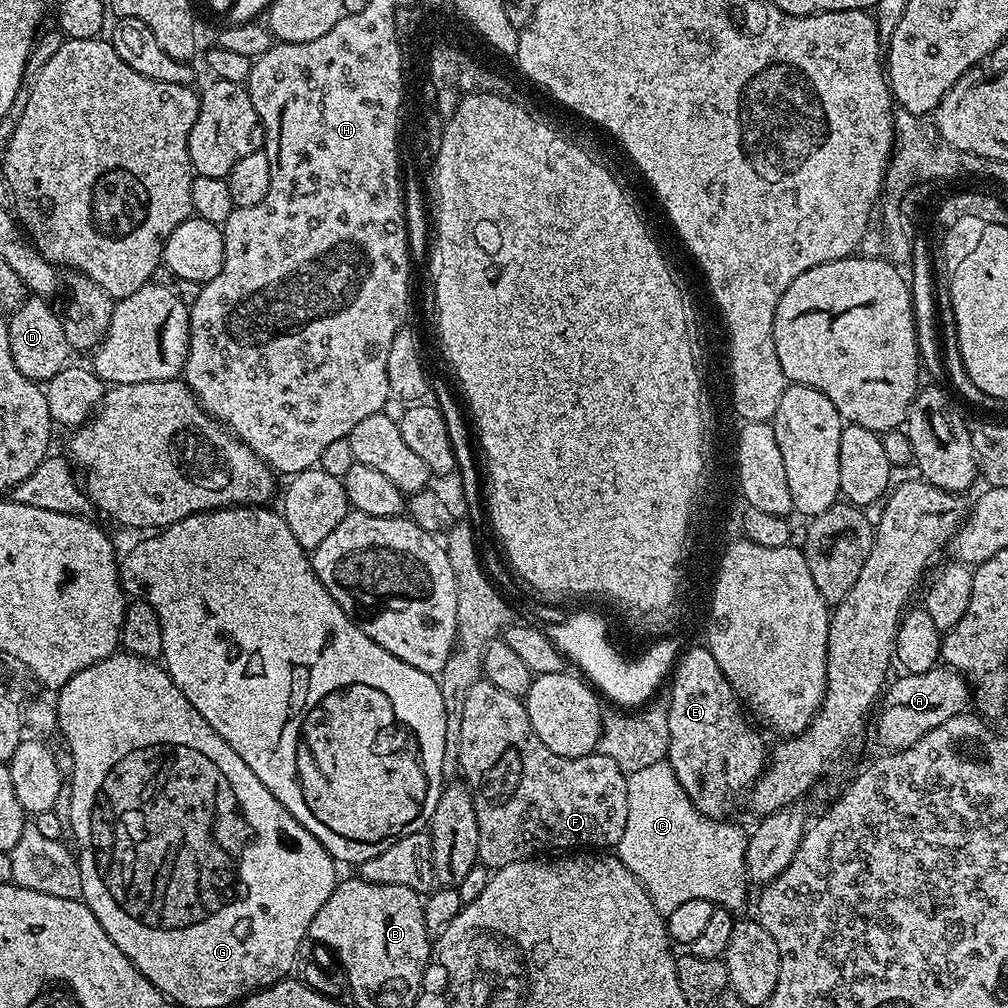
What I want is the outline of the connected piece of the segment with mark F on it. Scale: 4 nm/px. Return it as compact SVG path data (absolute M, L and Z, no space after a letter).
M481 679L466 694L466 703L462 706L462 734L460 735L460 766L463 783L472 791L474 802L474 814L478 818L478 860L485 868L495 870L502 866L510 866L510 862L519 860L531 860L537 854L548 854L551 848L568 848L564 850L608 850L611 846L619 845L622 838L622 830L626 830L626 814L628 813L628 776L618 768L613 758L601 754L591 758L579 760L567 760L564 756L554 754L538 738L538 734L532 728L528 717L525 701L518 696L506 694L506 690L498 690L489 680Z

